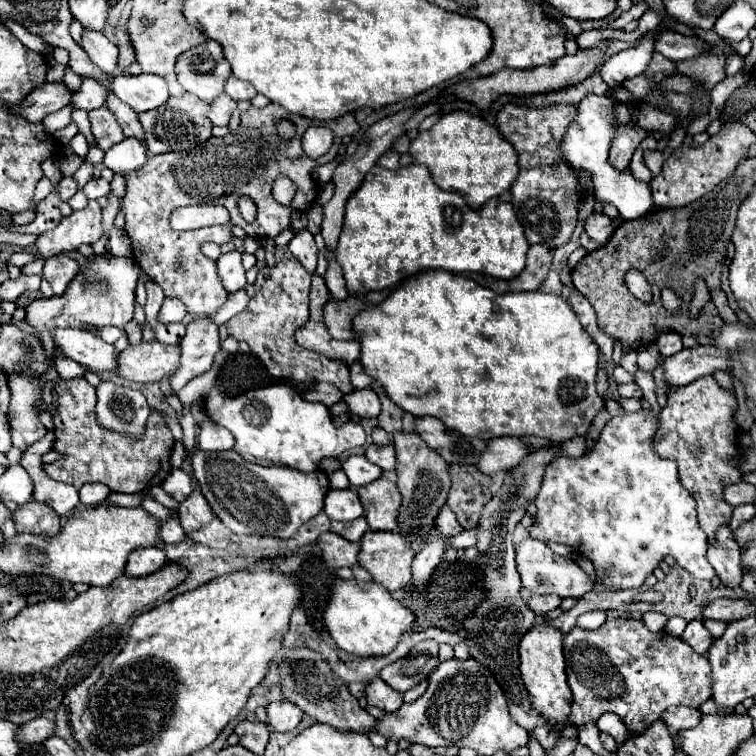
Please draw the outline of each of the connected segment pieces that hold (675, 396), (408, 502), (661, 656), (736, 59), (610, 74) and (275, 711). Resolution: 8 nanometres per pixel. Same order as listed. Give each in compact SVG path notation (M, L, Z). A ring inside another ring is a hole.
M707 375L669 391L667 405L661 411L661 423L653 439L657 455L677 463L679 481L697 501L697 519L709 541L715 539L715 529L727 525L731 519L733 507L723 499L723 489L741 481L741 471L737 467L741 453L737 441L737 425L733 423L735 411L735 393L719 387L717 381Z
M393 433L393 443L397 451L397 487L403 495L403 503L397 515L397 527L393 533L401 537L427 537L431 529L435 529L435 517L443 503L447 501L447 493L451 489L449 465L435 453L417 433Z
M607 619L603 627L595 631L587 631L575 627L565 635L565 661L567 661L567 681L573 691L573 705L569 723L579 727L589 719L599 719L603 713L617 713L629 731L643 731L647 725L657 721L661 713L671 705L685 705L699 708L711 698L709 679L711 665L705 655L695 653L683 639L675 639L665 631L653 633L643 621L635 619Z
M733 54L727 57L725 73L727 76L734 75L744 67L744 58L740 55Z
M649 31L641 39L639 47L625 49L625 51L613 55L611 59L607 59L599 71L603 81L609 83L609 87L619 87L625 79L629 79L633 75L641 75L647 69L651 57L655 53L653 51L655 37L657 37L657 31Z
M273 701L267 705L267 717L275 731L293 731L301 723L303 713L289 701Z

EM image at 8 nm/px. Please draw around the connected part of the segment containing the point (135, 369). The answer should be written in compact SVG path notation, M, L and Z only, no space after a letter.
M157 339L153 341L139 341L137 345L129 345L119 353L119 377L125 381L139 381L139 383L149 383L149 381L161 381L163 377L171 377L175 369L179 367L179 347L177 345L163 345Z

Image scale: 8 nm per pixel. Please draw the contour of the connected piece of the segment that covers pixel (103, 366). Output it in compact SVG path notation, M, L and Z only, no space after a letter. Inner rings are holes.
M53 329L51 333L55 347L75 359L81 365L91 367L93 371L115 371L117 357L115 347L101 341L95 331L85 329Z

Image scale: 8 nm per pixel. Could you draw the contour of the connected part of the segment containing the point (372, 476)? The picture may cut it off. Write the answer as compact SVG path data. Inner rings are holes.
M351 455L343 463L343 471L347 473L353 489L363 487L383 475L383 471L377 465L373 465L371 461L367 461L367 457L363 457L363 455Z

